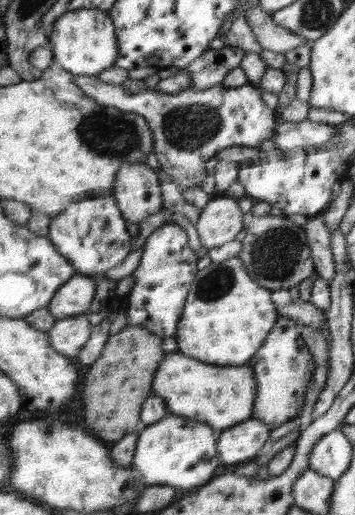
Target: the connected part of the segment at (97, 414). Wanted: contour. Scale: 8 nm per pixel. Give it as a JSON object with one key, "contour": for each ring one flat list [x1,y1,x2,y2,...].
{"contour":[[128,324,119,333,109,336,101,357,90,365,81,394,84,422,94,433,115,443,140,427,142,406,147,398,153,395,152,384,155,382,156,370,159,370,160,362,163,362,167,354,162,349,162,340,162,337,148,331,146,327]]}

